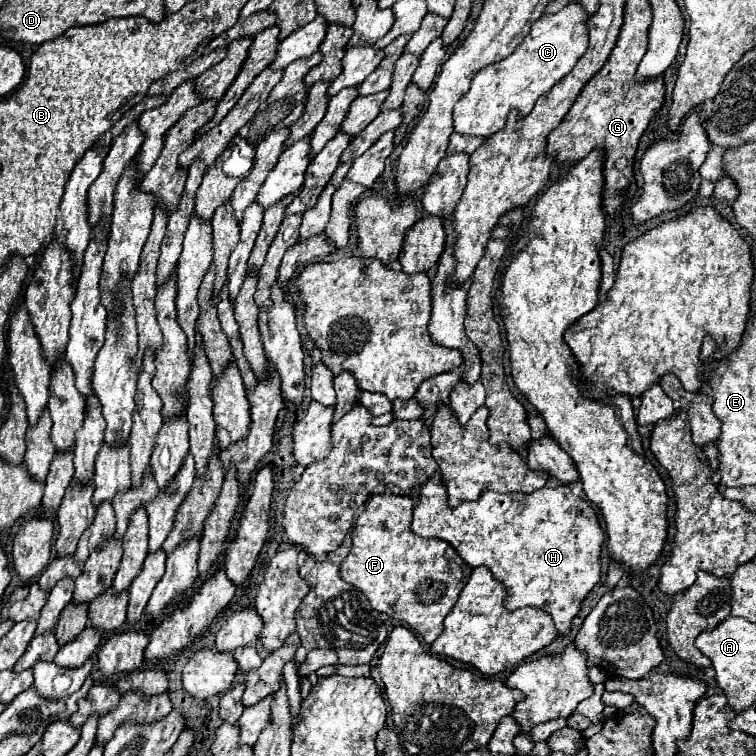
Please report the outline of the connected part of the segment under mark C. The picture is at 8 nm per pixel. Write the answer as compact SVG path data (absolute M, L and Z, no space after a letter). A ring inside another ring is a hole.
M573 1L559 13L539 19L525 41L507 59L485 67L473 77L469 93L455 105L455 131L461 135L489 137L505 125L511 109L519 109L519 115L527 115L537 99L561 81L585 53L589 45L587 17L585 7Z

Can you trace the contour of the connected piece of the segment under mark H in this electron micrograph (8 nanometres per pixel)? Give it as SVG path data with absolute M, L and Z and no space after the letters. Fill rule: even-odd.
M427 481L421 487L421 497L413 511L411 529L421 537L445 539L459 551L459 555L471 567L485 565L497 581L501 581L507 591L507 609L519 607L541 607L551 613L559 633L569 633L571 619L577 615L581 601L595 587L601 577L601 547L605 533L599 525L595 509L581 497L573 495L567 485L543 487L529 495L525 493L495 493L483 491L477 501L463 501L457 507L447 505L447 487L443 481Z

